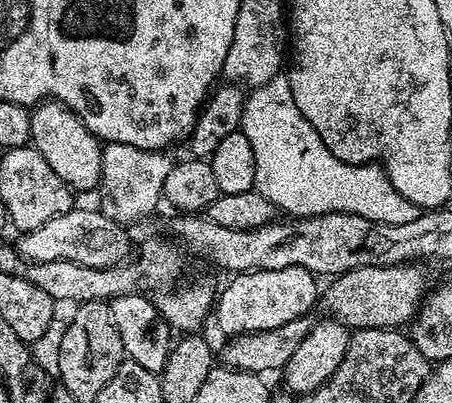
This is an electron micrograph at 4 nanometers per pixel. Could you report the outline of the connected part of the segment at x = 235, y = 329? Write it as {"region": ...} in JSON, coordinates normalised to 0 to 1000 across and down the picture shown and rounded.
{"region":[[[670,660],[522,677],[509,692],[513,697],[489,717],[471,759],[471,797],[476,787],[502,841],[529,836],[535,826],[595,821],[604,811],[622,811],[622,801],[681,784],[710,737],[710,707],[701,702],[699,680]]]}

